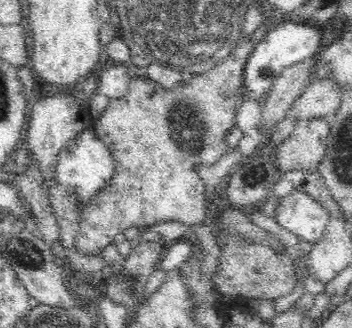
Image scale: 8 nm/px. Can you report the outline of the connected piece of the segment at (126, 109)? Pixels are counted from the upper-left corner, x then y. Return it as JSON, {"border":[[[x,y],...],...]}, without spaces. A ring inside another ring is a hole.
{"border":[[[248,37],[242,38],[228,58],[222,59],[208,72],[185,77],[184,82],[173,89],[166,89],[149,78],[131,78],[126,96],[110,100],[92,128],[100,141],[111,148],[117,170],[111,179],[111,186],[101,191],[81,210],[80,230],[76,238],[76,249],[80,254],[105,253],[107,248],[114,246],[114,236],[129,229],[150,228],[165,221],[182,222],[188,226],[203,221],[207,215],[208,202],[200,171],[202,166],[218,162],[230,150],[224,138],[234,126],[238,108],[246,101],[244,68],[256,45]]]}

